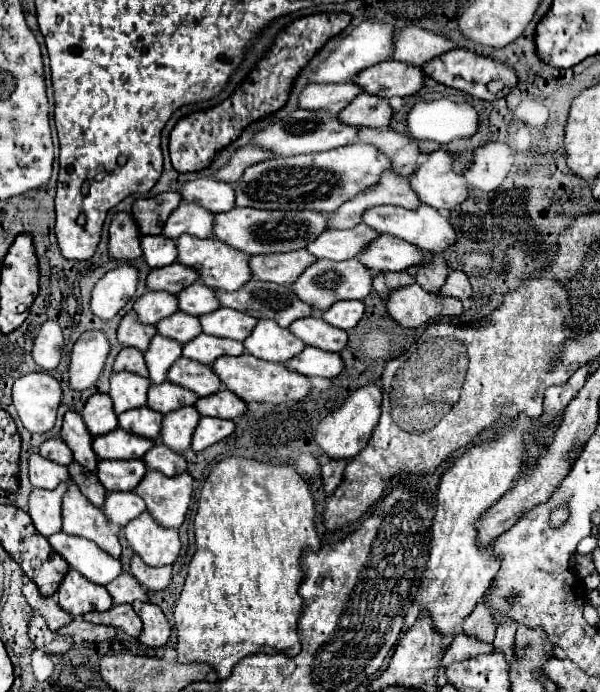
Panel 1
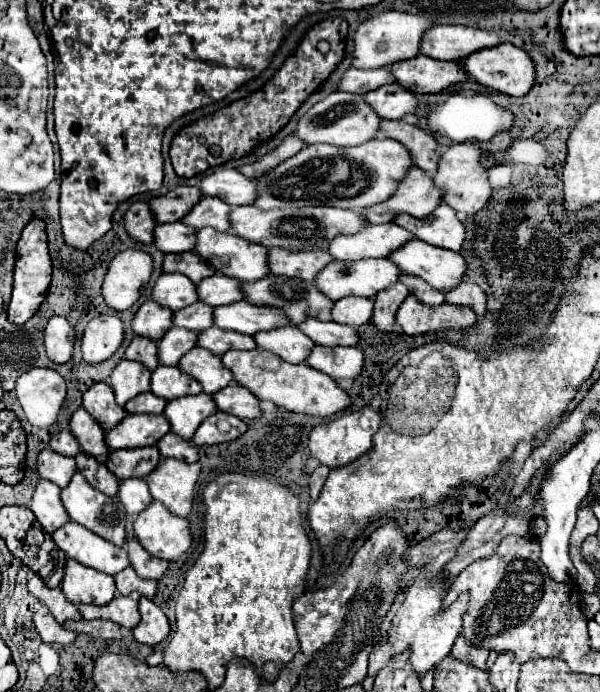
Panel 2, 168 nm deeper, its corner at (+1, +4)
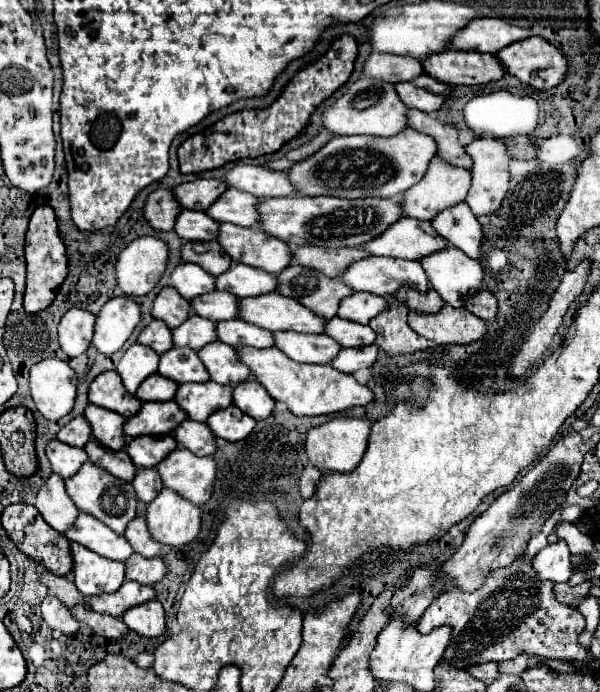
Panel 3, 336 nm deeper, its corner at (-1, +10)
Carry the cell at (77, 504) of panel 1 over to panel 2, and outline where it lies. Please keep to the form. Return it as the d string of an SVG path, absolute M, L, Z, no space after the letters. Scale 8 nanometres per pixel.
M77 472L71 478L69 486L63 488L61 500L63 500L63 506L65 506L65 510L67 510L67 514L69 514L69 518L73 522L83 524L91 532L95 532L101 538L113 542L115 546L123 546L123 542L125 542L125 510L123 510L123 504L119 502L117 496L105 496L105 494L101 494L89 482L85 482L85 478Z

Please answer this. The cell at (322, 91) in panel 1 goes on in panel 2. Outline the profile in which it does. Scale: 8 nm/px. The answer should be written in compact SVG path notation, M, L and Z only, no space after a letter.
M349 68L345 72L345 78L339 84L341 92L351 92L351 94L365 94L371 90L377 90L383 84L395 82L391 74L387 74L385 68L379 70L359 70L359 68Z

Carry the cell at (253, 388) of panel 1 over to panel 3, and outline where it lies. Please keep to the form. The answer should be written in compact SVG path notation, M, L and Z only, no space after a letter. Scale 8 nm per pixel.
M237 348L237 358L251 368L257 382L269 392L273 400L285 402L287 408L295 416L317 416L317 414L333 414L353 406L365 406L373 400L373 394L367 386L359 384L351 374L337 372L329 364L301 364L287 358L279 348Z

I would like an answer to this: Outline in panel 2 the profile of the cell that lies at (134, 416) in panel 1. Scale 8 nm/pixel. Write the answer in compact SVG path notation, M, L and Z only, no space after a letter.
M147 392L147 394L139 394L139 398L133 398L131 402L125 404L125 410L129 414L163 414L167 402L163 402L161 398L155 398L155 394Z

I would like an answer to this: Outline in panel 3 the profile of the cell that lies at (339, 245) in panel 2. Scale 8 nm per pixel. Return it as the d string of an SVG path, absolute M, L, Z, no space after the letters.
M399 218L381 236L357 248L363 252L371 252L373 256L393 256L393 258L417 260L445 246L447 242L431 228L429 222Z

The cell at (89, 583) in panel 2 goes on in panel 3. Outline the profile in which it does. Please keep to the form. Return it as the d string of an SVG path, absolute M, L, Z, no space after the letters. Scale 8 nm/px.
M77 542L71 544L71 556L75 586L83 596L117 592L119 586L125 582L121 562L105 560L91 550L81 548L81 544Z

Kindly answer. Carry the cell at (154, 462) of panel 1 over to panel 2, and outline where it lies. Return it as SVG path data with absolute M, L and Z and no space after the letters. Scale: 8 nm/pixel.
M171 432L159 440L157 448L163 458L177 458L177 460L185 460L189 464L199 460L199 448L191 440L179 438L177 434L171 434Z

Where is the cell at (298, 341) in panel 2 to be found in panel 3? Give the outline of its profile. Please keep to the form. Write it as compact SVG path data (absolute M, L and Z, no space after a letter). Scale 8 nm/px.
M273 332L275 346L295 362L329 364L341 346L325 334L299 334L299 332Z

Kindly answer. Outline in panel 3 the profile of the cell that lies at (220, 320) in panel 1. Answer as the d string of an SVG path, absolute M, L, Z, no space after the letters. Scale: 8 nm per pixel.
M269 292L263 296L239 300L237 316L249 324L255 324L263 330L293 330L293 332L313 332L321 334L325 320L309 312L297 300Z

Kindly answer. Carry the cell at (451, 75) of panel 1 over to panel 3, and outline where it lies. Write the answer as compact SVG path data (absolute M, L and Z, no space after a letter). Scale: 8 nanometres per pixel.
M537 36L509 44L495 56L507 74L535 90L549 90L557 86L567 72L565 56L547 40Z

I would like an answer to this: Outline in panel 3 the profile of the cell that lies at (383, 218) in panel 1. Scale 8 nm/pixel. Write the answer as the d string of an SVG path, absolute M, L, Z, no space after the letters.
M465 202L441 210L431 220L431 226L441 238L445 238L451 246L463 250L469 258L477 260L481 256L481 224Z

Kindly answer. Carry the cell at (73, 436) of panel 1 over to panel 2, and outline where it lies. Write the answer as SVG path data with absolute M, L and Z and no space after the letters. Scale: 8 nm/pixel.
M79 408L71 418L71 432L81 444L81 450L95 456L99 462L107 462L109 446L105 444L105 430L99 422L85 410Z

